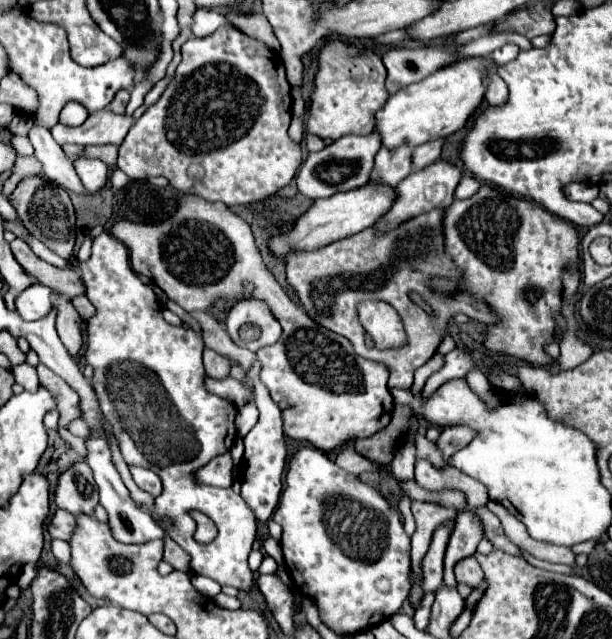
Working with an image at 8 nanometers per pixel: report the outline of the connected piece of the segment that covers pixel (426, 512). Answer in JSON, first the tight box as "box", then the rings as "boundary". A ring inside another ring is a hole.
{"box":[409,502,457,610],"boundary":[[[413,502],[411,504],[413,510],[413,518],[417,524],[417,530],[411,538],[411,572],[413,572],[413,588],[409,594],[409,602],[411,606],[417,610],[421,606],[423,600],[423,590],[421,590],[421,558],[425,556],[425,550],[429,550],[429,542],[433,536],[433,530],[443,524],[445,520],[455,520],[457,512],[455,510],[447,510],[443,506],[437,504],[429,504],[429,502]]]}

